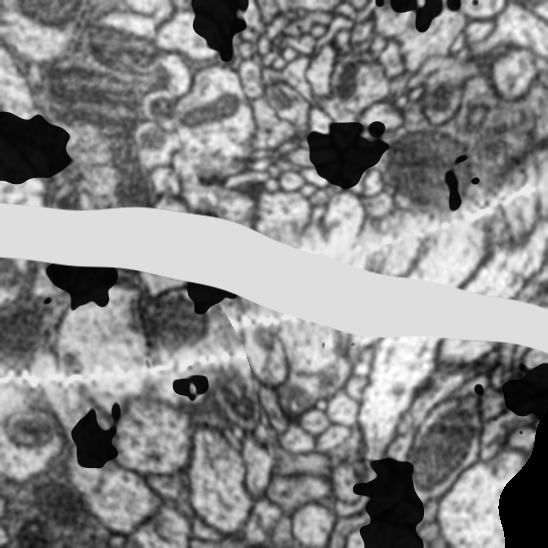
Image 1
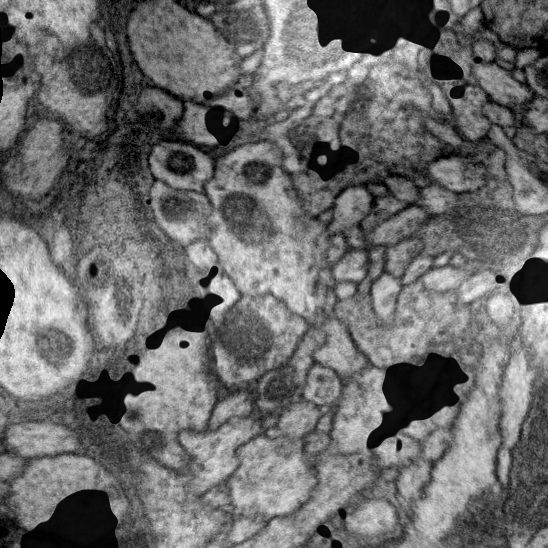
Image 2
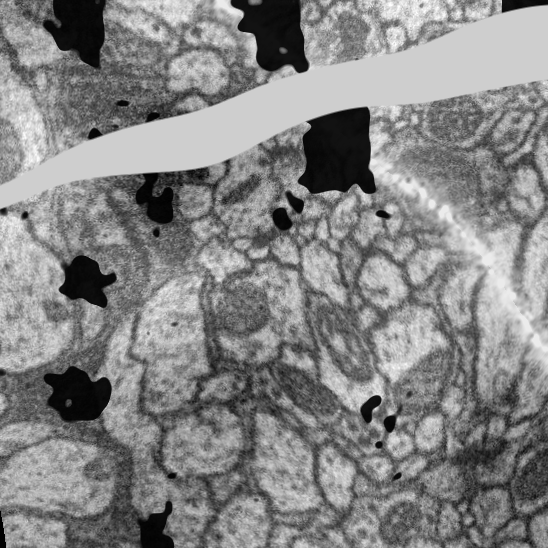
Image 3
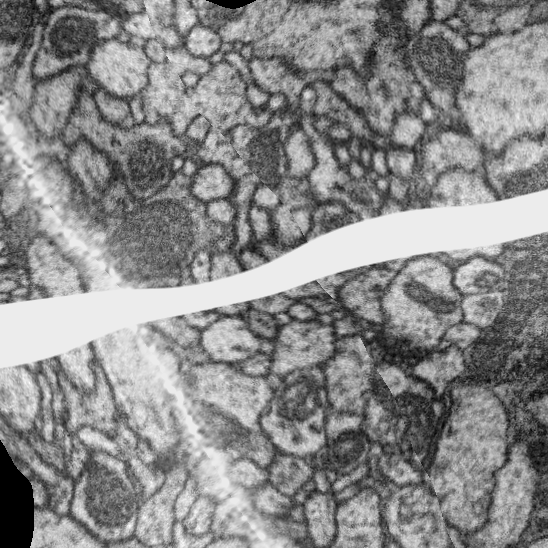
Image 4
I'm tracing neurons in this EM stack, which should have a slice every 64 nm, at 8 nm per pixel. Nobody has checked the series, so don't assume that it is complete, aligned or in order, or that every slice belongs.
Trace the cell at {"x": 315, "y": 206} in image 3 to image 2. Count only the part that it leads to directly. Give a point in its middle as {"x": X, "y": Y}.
{"x": 394, "y": 231}

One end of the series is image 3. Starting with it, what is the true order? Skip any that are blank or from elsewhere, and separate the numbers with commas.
3, 4, 1, 2

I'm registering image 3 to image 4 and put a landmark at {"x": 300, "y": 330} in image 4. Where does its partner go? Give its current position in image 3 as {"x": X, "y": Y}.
{"x": 326, "y": 260}

